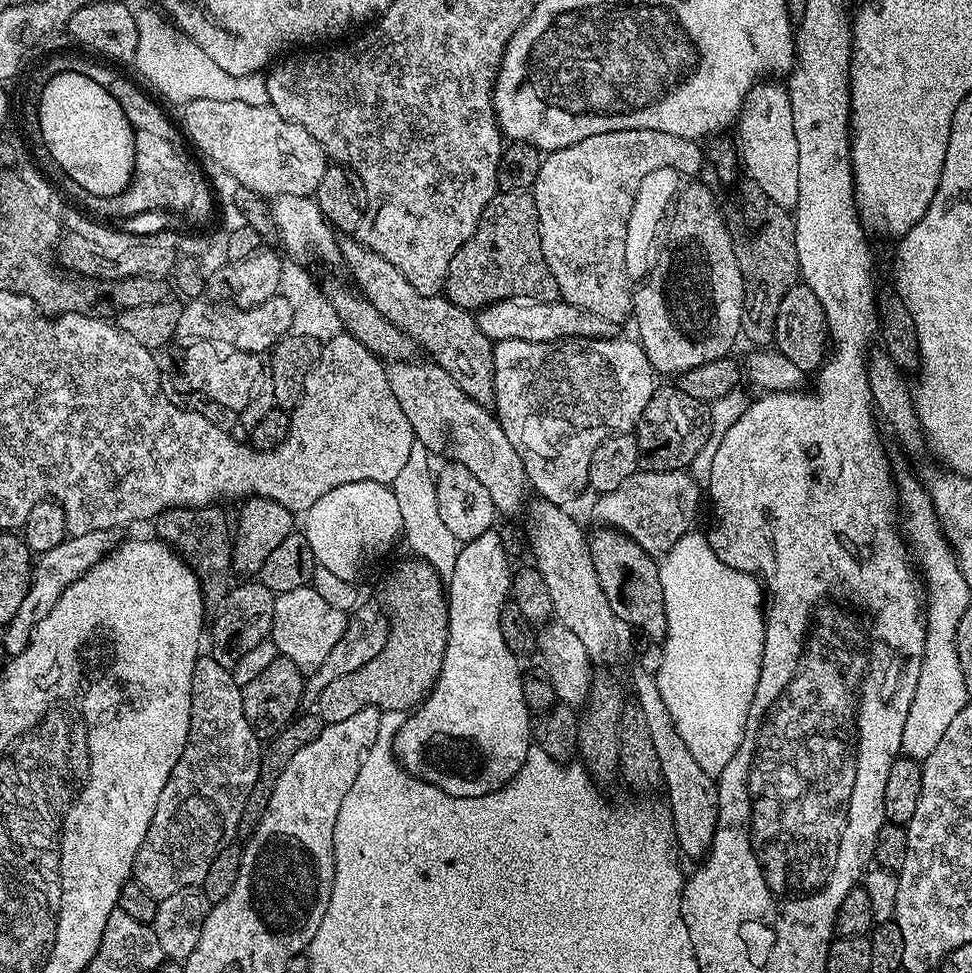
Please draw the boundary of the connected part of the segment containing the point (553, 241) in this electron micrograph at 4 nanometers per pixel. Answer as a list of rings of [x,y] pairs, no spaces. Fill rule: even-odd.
[[[635,128],[590,134],[590,138],[549,151],[549,156],[547,153],[541,159],[538,178],[530,191],[538,206],[542,254],[565,302],[607,320],[623,322],[631,317],[634,288],[626,274],[624,235],[626,222],[630,222],[630,206],[634,206],[634,194],[638,194],[638,186],[642,186],[642,178],[646,178],[650,170],[675,168],[681,174],[698,175],[700,167],[706,164],[705,153],[704,156],[700,153],[700,147],[697,141],[678,138],[662,130]]]

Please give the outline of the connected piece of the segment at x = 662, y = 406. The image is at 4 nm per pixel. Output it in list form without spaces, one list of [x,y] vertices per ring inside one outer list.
[[[675,383],[657,386],[652,391],[650,402],[646,402],[646,410],[638,418],[634,435],[643,463],[651,470],[684,470],[692,460],[704,449],[704,443],[710,439],[712,418],[710,408],[705,401],[694,398],[694,394],[686,394]]]

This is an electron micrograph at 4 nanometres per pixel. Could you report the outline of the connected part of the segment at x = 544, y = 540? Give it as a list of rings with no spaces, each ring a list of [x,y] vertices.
[[[541,498],[534,499],[526,508],[530,538],[532,540],[532,556],[534,567],[545,579],[546,587],[550,590],[550,600],[555,619],[568,630],[574,630],[574,635],[586,646],[586,654],[597,663],[608,664],[616,656],[616,628],[618,621],[610,610],[610,602],[606,602],[606,594],[602,594],[602,582],[598,582],[598,573],[594,571],[594,562],[590,558],[589,537],[584,536],[580,524],[568,513],[567,507],[555,504]]]

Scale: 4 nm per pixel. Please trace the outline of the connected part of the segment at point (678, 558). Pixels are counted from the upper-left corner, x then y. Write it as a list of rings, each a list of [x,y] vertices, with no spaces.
[[[691,530],[678,538],[668,552],[663,553],[659,561],[660,577],[662,578],[662,598],[666,610],[666,634],[662,641],[664,649],[660,652],[660,669],[655,669],[654,675],[658,682],[658,690],[662,694],[662,700],[666,702],[666,710],[670,710],[670,718],[682,738],[686,742],[686,750],[694,754],[694,762],[706,770],[713,778],[719,777],[720,771],[734,758],[734,750],[744,737],[746,730],[746,718],[750,710],[750,702],[754,702],[754,690],[758,690],[758,674],[762,670],[762,652],[764,650],[764,610],[766,607],[766,593],[761,581],[750,572],[735,572],[733,568],[721,562],[716,551],[708,544],[707,535],[703,531]]]

